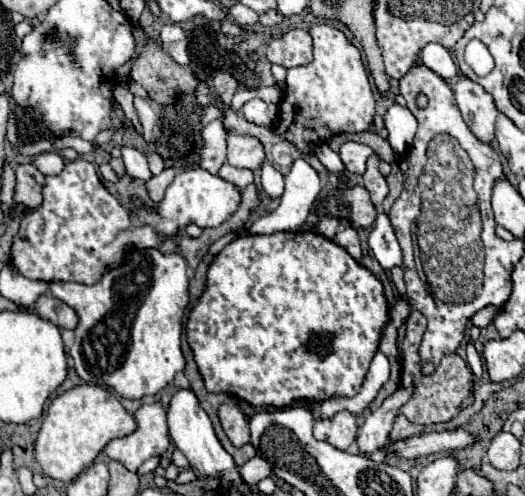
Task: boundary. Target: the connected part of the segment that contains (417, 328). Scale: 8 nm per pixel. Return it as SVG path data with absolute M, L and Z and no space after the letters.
M411 311L407 323L405 323L405 337L401 343L403 353L403 373L401 373L401 387L413 387L411 399L401 407L401 415L405 415L411 423L417 425L433 425L433 423L445 423L453 419L461 409L473 403L473 375L467 367L467 363L457 355L449 353L441 359L437 369L431 375L425 375L421 371L423 363L419 357L419 345L421 337L427 329L427 321L419 311Z

